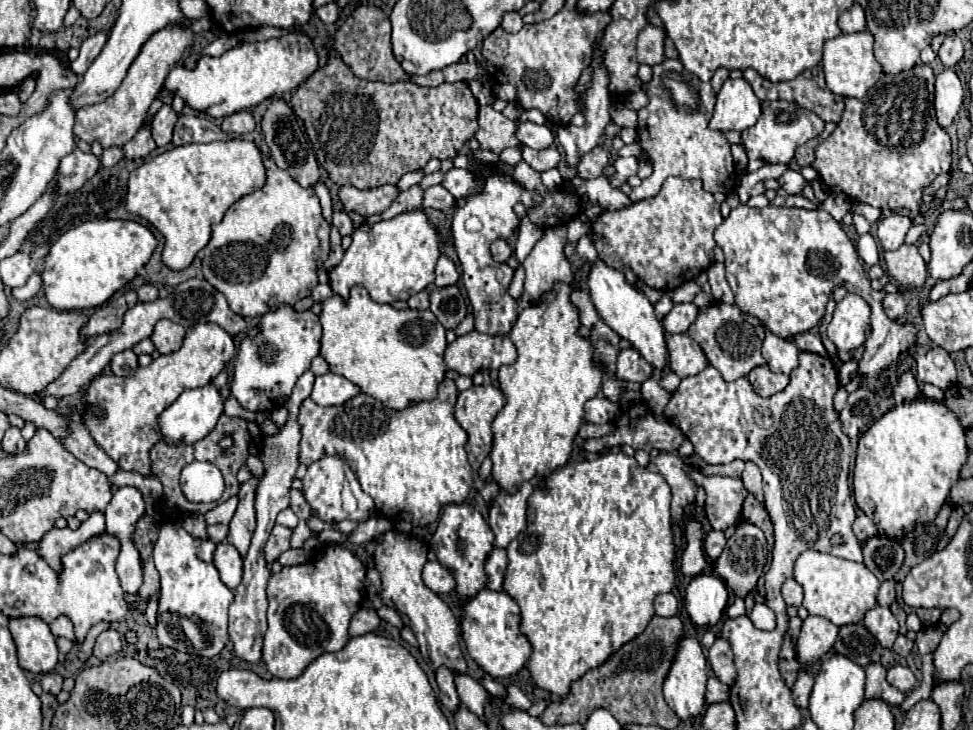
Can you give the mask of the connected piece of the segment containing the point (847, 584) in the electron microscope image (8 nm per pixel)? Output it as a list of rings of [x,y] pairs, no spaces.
[[[806,550],[796,558],[792,578],[804,588],[802,606],[814,616],[828,618],[836,626],[858,624],[864,618],[864,612],[876,606],[876,594],[880,588],[878,578],[864,564],[836,558],[832,554],[822,554],[816,550]]]

